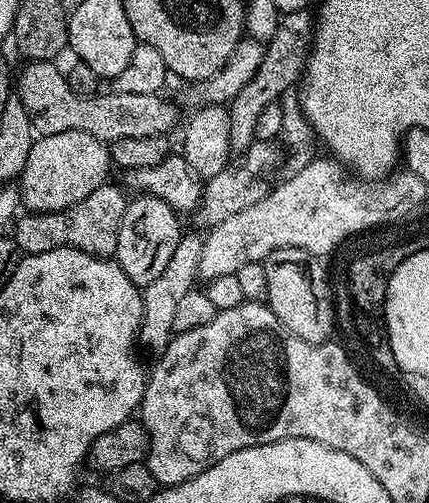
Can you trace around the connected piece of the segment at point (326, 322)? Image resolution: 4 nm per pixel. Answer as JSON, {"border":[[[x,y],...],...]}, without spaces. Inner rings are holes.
{"border":[[[286,247],[271,253],[262,264],[266,273],[264,297],[268,309],[274,311],[278,323],[282,323],[282,327],[286,327],[290,335],[298,335],[298,339],[306,339],[306,343],[325,344],[337,328],[336,313],[330,311],[327,305],[322,307],[314,303],[316,297],[312,297],[312,291],[320,290],[317,283],[306,285],[306,279],[310,277],[310,269],[318,266],[314,255],[298,247]]]}

